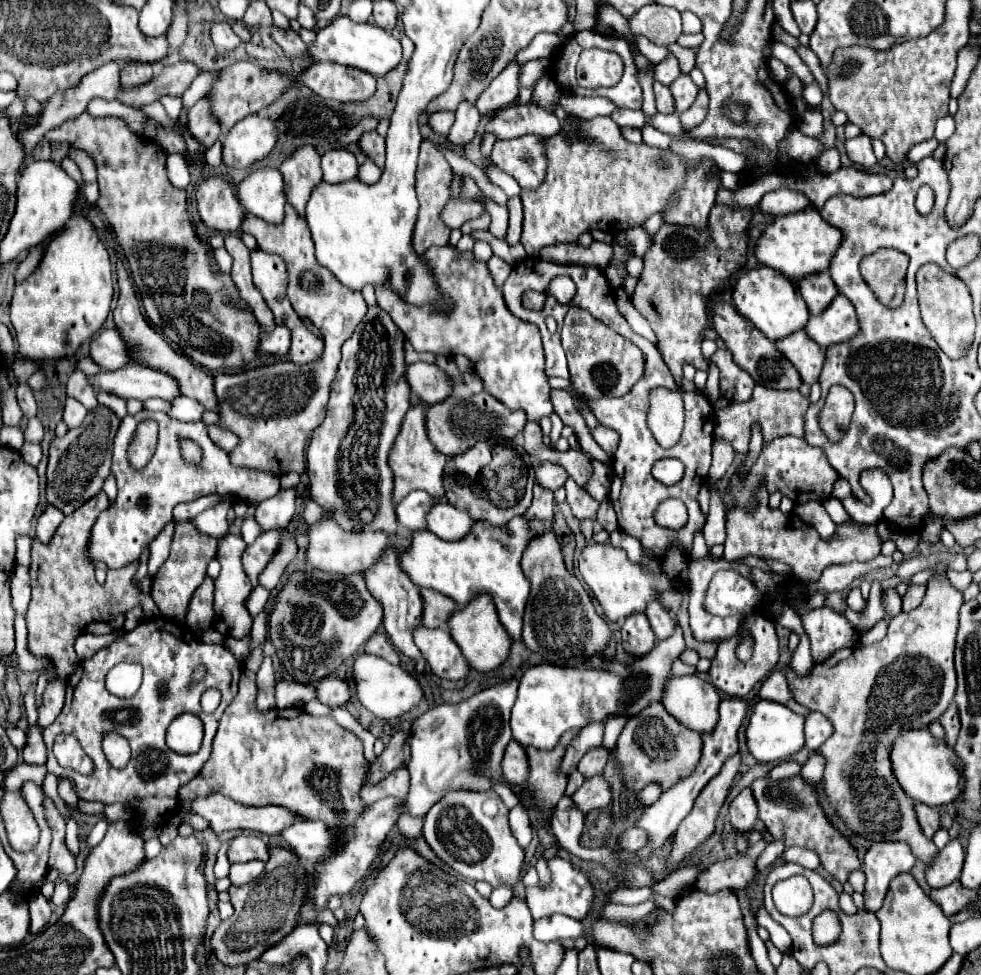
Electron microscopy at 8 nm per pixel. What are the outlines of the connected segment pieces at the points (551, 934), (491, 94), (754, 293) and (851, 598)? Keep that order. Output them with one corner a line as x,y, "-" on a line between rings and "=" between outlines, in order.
549,916
535,922
535,938
541,942
553,942
563,938
581,938
585,926
579,920
567,916
=
511,62
493,82
491,88
487,88
487,92
483,92
483,96
479,96
477,100
477,110
481,116
485,116
487,112
495,110
501,112
505,108
509,108
517,96
519,96
519,76
521,76
521,64
519,62
=
767,266
749,270
733,286
735,308
739,310
741,316
747,316
771,342
783,340
783,338
791,336
793,332
803,330
809,320
809,308
807,308
803,296
799,296
795,284
797,282
793,282
791,278
771,270
=
853,588
853,590
849,592
849,596
847,596
847,604
849,604
849,608
851,608
851,610
863,610
867,602
863,600
863,596
861,596
859,588

